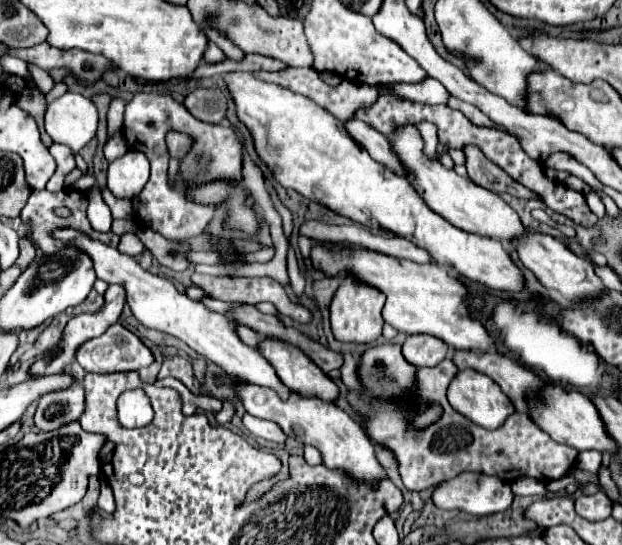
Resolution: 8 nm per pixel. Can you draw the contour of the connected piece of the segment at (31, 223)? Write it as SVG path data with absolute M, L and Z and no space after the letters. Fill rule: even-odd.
M71 189L71 191L57 191L57 193L33 191L31 197L29 197L29 201L27 201L27 205L25 205L23 211L21 211L21 221L23 221L25 227L27 227L27 235L25 235L25 237L29 237L29 239L35 243L35 247L39 247L45 255L47 255L47 253L55 253L55 251L63 249L63 247L67 245L67 243L63 243L63 241L59 241L59 239L47 239L49 233L53 233L53 231L57 231L57 229L63 229L63 227L71 227L71 229L83 231L83 233L87 233L87 237L91 237L91 239L99 239L101 243L105 243L105 245L109 245L109 247L117 247L119 235L115 235L113 231L107 231L107 233L95 231L95 229L89 225L89 221L87 221L83 203L85 203L85 195L79 193L79 191L73 191L73 189ZM55 207L69 207L73 215L71 215L69 219L55 217L55 213L53 213Z

